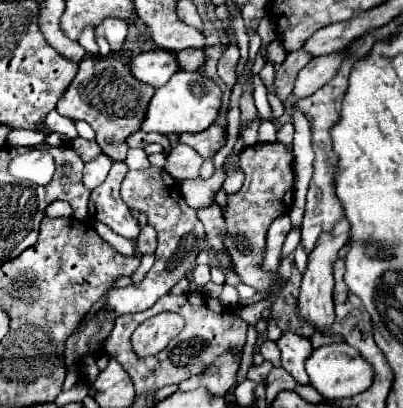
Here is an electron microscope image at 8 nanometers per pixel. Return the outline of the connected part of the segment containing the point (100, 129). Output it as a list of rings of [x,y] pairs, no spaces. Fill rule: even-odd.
[[[122,52],[108,54],[106,58],[92,56],[84,58],[78,64],[76,78],[60,96],[56,112],[72,120],[88,122],[96,130],[96,142],[102,152],[114,162],[124,162],[128,150],[124,140],[126,136],[140,130],[140,118],[144,116],[144,106],[148,106],[148,98],[152,98],[152,90],[152,86],[144,86],[142,82],[130,78]]]

